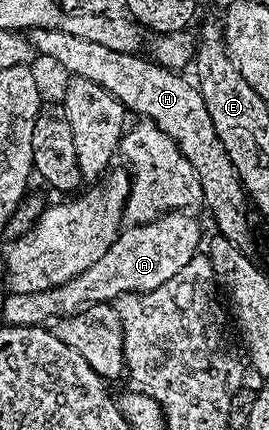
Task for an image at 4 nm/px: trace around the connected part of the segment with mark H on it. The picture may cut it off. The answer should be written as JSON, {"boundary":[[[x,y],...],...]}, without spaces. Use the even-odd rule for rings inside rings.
{"boundary":[[[33,27],[28,37],[37,55],[47,55],[59,61],[70,76],[87,81],[95,81],[95,85],[103,85],[107,93],[111,93],[123,104],[126,112],[153,122],[182,151],[187,160],[194,166],[202,186],[204,206],[209,206],[213,214],[216,230],[227,241],[235,241],[241,248],[252,248],[253,223],[249,220],[251,204],[245,194],[237,171],[231,165],[231,157],[227,157],[227,149],[223,149],[223,141],[219,141],[219,133],[215,133],[215,125],[211,125],[211,113],[207,113],[207,105],[203,105],[200,87],[184,79],[184,74],[168,67],[162,67],[152,58],[144,59],[141,53],[116,51],[107,49],[107,45],[98,45],[96,41],[87,41],[84,37],[75,37],[75,33],[55,29],[39,29]]]}

